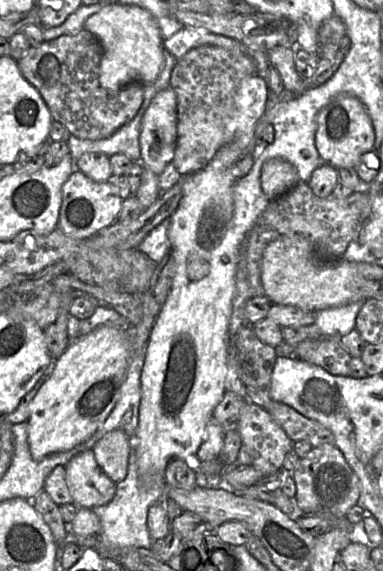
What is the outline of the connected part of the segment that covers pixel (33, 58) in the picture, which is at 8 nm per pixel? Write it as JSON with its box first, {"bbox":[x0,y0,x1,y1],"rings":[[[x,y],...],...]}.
{"bbox":[17,29,144,140],"rings":[[[83,29],[76,34],[62,35],[31,47],[17,65],[24,78],[38,91],[53,120],[62,123],[69,132],[81,139],[100,140],[110,137],[138,112],[144,97],[144,85],[133,81],[118,90],[107,90],[100,85],[100,63],[103,47],[98,38]]]}

